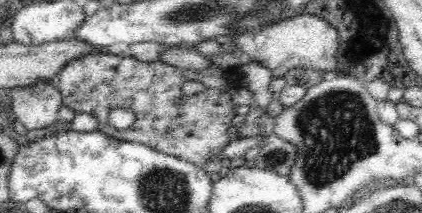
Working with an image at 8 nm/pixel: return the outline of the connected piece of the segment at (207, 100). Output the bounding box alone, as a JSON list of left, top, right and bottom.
[57,50,238,168]

